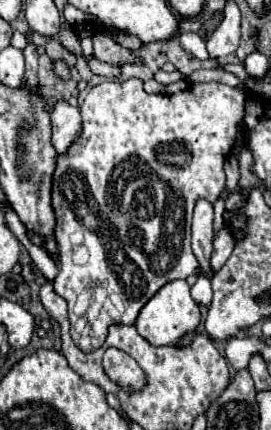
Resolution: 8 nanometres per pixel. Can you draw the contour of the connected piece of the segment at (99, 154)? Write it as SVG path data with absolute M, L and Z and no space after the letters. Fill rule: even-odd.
M127 79L127 81L107 81L101 85L95 85L89 95L85 97L81 105L81 119L83 127L77 139L69 145L67 153L57 155L57 167L53 173L53 189L51 189L51 205L55 213L55 241L59 247L59 275L53 281L53 289L57 295L61 295L69 303L69 319L71 327L75 327L77 315L75 315L75 303L81 291L85 291L91 283L95 283L93 289L93 305L99 307L101 311L97 319L93 319L93 329L89 329L91 337L91 351L99 349L109 333L111 325L135 325L139 311L145 307L145 303L169 281L173 279L187 279L189 275L199 275L199 263L191 251L191 219L193 219L193 209L199 199L205 199L209 203L215 203L225 191L225 157L229 155L235 139L237 139L237 127L243 123L245 115L245 95L233 87L227 87L223 83L195 83L191 89L185 89L175 95L149 95L143 91L143 83L139 79Z

